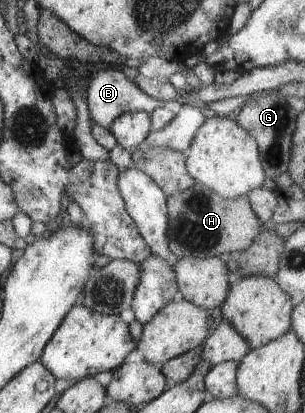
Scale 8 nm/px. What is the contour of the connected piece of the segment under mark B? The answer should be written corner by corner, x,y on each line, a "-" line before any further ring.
99,69
87,80
87,107
89,107
91,119
103,127
109,128
109,125
124,113
133,111
153,113
158,107
165,106
168,102
170,101
159,101
141,91
135,82
125,76
123,70

